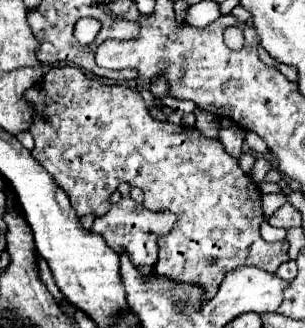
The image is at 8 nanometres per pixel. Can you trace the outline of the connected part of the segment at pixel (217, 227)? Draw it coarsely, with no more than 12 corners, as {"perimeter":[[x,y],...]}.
{"perimeter":[[53,66],[33,158],[79,216],[121,182],[177,214],[155,272],[209,298],[275,272],[261,192],[219,140]]}

